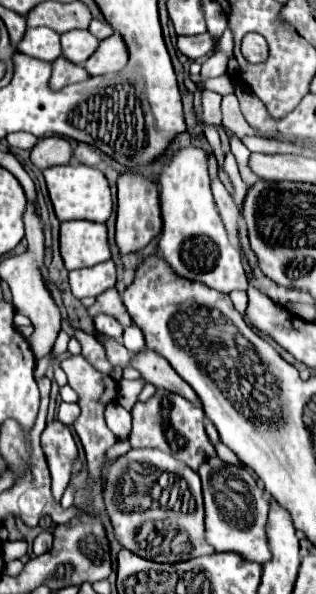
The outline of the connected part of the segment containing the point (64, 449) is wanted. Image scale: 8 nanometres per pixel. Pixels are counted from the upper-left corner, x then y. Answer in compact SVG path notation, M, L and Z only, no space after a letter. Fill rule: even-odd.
M56 419L50 421L42 433L42 449L46 453L50 473L52 473L54 499L60 501L60 497L70 481L70 465L78 455L70 429Z

